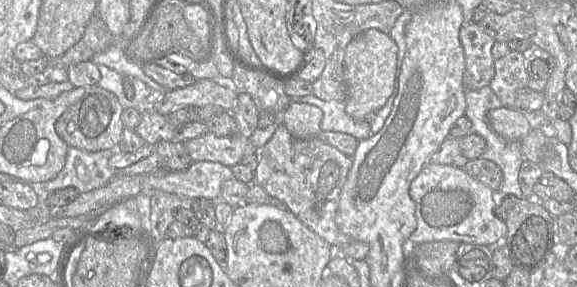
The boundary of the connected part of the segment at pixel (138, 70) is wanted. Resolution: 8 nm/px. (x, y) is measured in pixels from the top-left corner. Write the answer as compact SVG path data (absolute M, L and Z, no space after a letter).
M120 42L113 43L105 51L95 54L91 61L95 65L104 65L110 69L113 69L121 76L130 76L140 79L144 82L151 90L157 91L158 93L165 93L167 90L148 77L143 72L143 67L137 66L130 63L124 56L121 50Z

